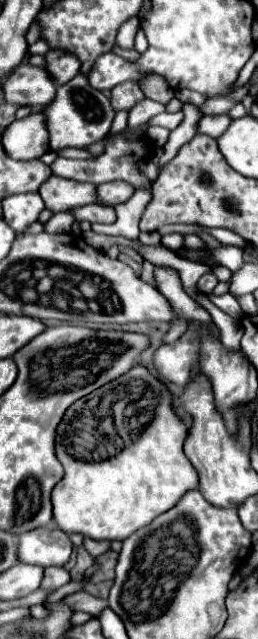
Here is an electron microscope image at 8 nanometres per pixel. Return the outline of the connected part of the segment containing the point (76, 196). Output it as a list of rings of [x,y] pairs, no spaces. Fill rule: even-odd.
[[[55,175],[51,181],[45,181],[39,195],[43,197],[45,207],[55,213],[97,203],[97,187],[93,183],[79,183]]]

